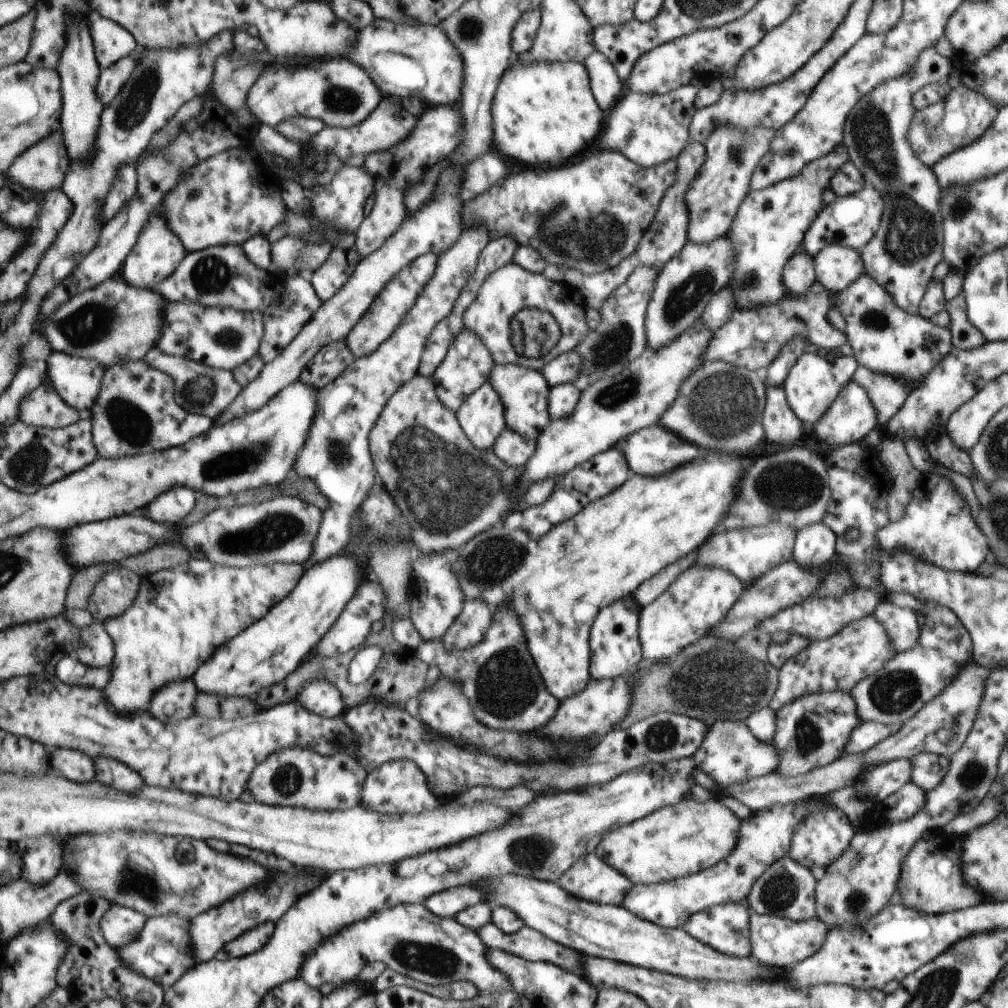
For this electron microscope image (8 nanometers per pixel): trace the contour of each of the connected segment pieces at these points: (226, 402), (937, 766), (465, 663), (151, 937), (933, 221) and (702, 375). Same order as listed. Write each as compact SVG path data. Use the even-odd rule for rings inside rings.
M158 346L151 349L143 360L153 368L157 368L174 378L176 384L175 400L179 403L179 406L182 406L187 412L208 416L214 421L234 404L234 400L244 389L236 381L232 370L216 369L206 364L201 364L199 361L170 355L164 353Z
M918 753L910 760L909 782L925 792L935 788L947 772L948 758L935 753Z
M509 608L494 610L493 620L479 646L471 650L445 650L442 641L421 641L412 651L425 664L437 666L440 676L446 674L461 687L462 694L469 700L472 714L488 729L529 733L542 729L551 721L559 700L547 692L539 671L523 638L517 616ZM443 654L447 654L443 658Z
M179 915L148 918L139 938L117 948L124 966L130 966L144 977L159 982L165 990L171 988L189 969L197 965L190 935L192 920Z
M933 46L923 49L915 66L909 72L905 71L889 81L882 81L882 84L877 86L873 92L861 98L851 110L842 130L841 144L846 147L849 160L858 168L864 182L870 182L875 190L881 193L884 202L880 223L875 234L859 250L864 274L883 286L901 310L912 315L918 314L918 306L926 292L931 272L935 264L941 260L941 244L943 244L945 235L941 213L943 192L938 185L938 179L934 178L934 171L915 156L915 151L911 150L911 143L907 138L913 114L916 112L911 98L925 85L945 79L953 67L954 61L937 54Z
M723 361L705 363L685 377L675 400L660 416L659 424L695 446L727 454L751 452L763 438L762 412L766 386L760 373Z

